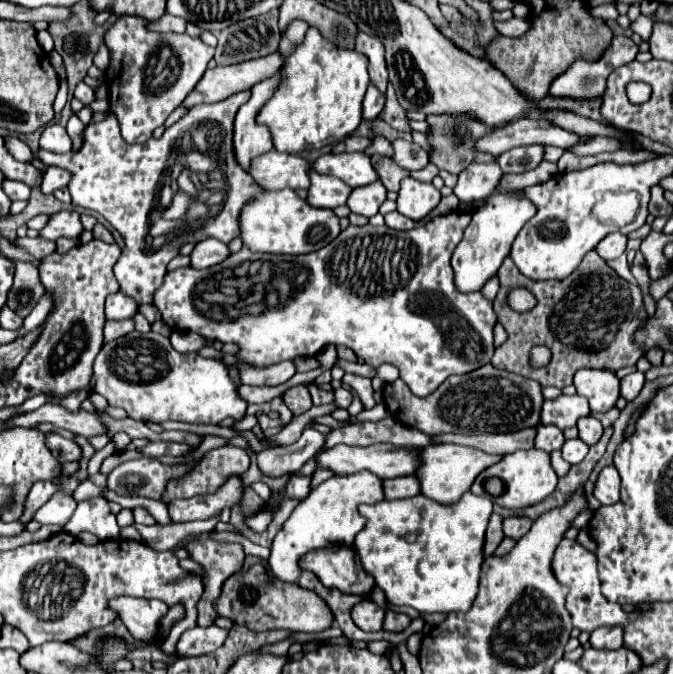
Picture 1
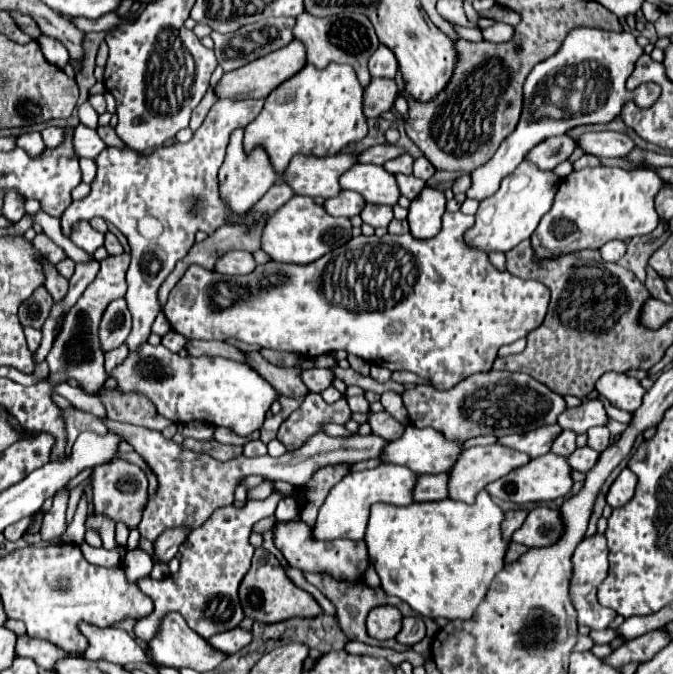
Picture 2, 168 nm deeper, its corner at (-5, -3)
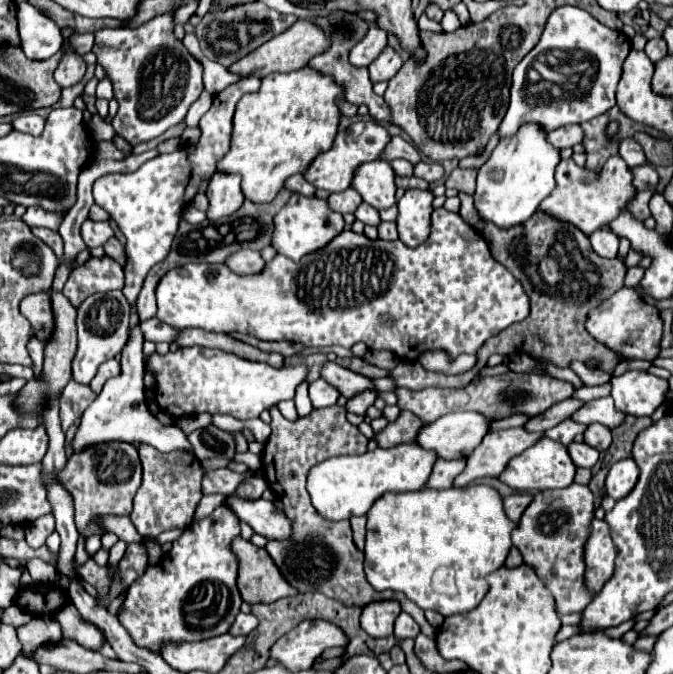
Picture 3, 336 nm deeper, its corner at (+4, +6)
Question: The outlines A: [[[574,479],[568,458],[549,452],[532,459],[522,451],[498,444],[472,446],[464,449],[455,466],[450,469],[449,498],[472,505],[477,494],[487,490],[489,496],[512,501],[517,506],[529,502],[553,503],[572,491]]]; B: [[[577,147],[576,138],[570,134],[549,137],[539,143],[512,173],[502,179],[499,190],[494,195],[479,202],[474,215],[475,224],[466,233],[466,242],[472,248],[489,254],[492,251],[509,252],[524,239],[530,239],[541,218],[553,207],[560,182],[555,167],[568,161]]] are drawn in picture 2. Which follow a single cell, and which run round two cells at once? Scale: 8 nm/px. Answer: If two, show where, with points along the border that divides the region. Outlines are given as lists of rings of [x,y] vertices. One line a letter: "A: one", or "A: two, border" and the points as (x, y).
A: two, border (531, 457), (525, 464), (513, 468), (507, 474), (493, 480), (485, 489)
B: two, border (525, 158), (534, 162), (540, 168), (553, 170)

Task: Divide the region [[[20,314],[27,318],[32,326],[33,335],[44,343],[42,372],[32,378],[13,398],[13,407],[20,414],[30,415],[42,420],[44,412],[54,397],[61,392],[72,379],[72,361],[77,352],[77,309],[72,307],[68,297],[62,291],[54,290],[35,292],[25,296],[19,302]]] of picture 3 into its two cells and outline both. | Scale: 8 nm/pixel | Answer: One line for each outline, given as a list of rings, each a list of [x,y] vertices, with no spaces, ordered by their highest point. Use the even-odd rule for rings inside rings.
[[[50,287],[51,308],[53,312],[53,329],[48,340],[44,343],[44,360],[42,372],[32,378],[18,391],[13,398],[13,407],[20,414],[30,415],[42,420],[44,412],[49,408],[49,403],[54,397],[59,397],[61,392],[72,379],[72,361],[77,352],[77,309],[72,307],[68,297],[62,291]]]
[[[48,291],[35,292],[19,302],[20,314],[32,326],[33,335],[45,343],[53,329],[53,312]]]

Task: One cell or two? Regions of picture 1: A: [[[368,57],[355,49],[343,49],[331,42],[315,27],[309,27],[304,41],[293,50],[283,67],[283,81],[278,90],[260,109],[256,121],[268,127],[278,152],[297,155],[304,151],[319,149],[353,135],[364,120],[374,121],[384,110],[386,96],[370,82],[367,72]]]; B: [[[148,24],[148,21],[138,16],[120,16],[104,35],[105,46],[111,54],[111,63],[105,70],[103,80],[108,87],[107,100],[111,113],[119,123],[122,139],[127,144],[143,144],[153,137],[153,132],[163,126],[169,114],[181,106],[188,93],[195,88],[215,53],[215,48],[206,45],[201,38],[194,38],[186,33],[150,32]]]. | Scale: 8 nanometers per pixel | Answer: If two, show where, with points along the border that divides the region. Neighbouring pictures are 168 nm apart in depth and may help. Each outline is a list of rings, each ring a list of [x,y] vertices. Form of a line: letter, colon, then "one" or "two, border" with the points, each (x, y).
A: two, border (370, 84), (363, 95), (362, 119)
B: one

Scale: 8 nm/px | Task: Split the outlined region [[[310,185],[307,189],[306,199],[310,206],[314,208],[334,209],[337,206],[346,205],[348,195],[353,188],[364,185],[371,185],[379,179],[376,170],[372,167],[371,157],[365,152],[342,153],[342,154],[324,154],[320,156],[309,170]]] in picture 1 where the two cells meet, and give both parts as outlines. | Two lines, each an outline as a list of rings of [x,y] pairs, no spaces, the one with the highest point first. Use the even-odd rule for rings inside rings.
[[[365,152],[324,154],[313,164],[311,169],[319,174],[326,174],[340,178],[350,188],[371,185],[379,179],[376,170],[372,167],[371,157]]]
[[[314,169],[309,170],[309,179],[310,185],[305,200],[314,208],[334,209],[337,206],[346,205],[348,195],[353,190],[340,178],[319,174]]]

